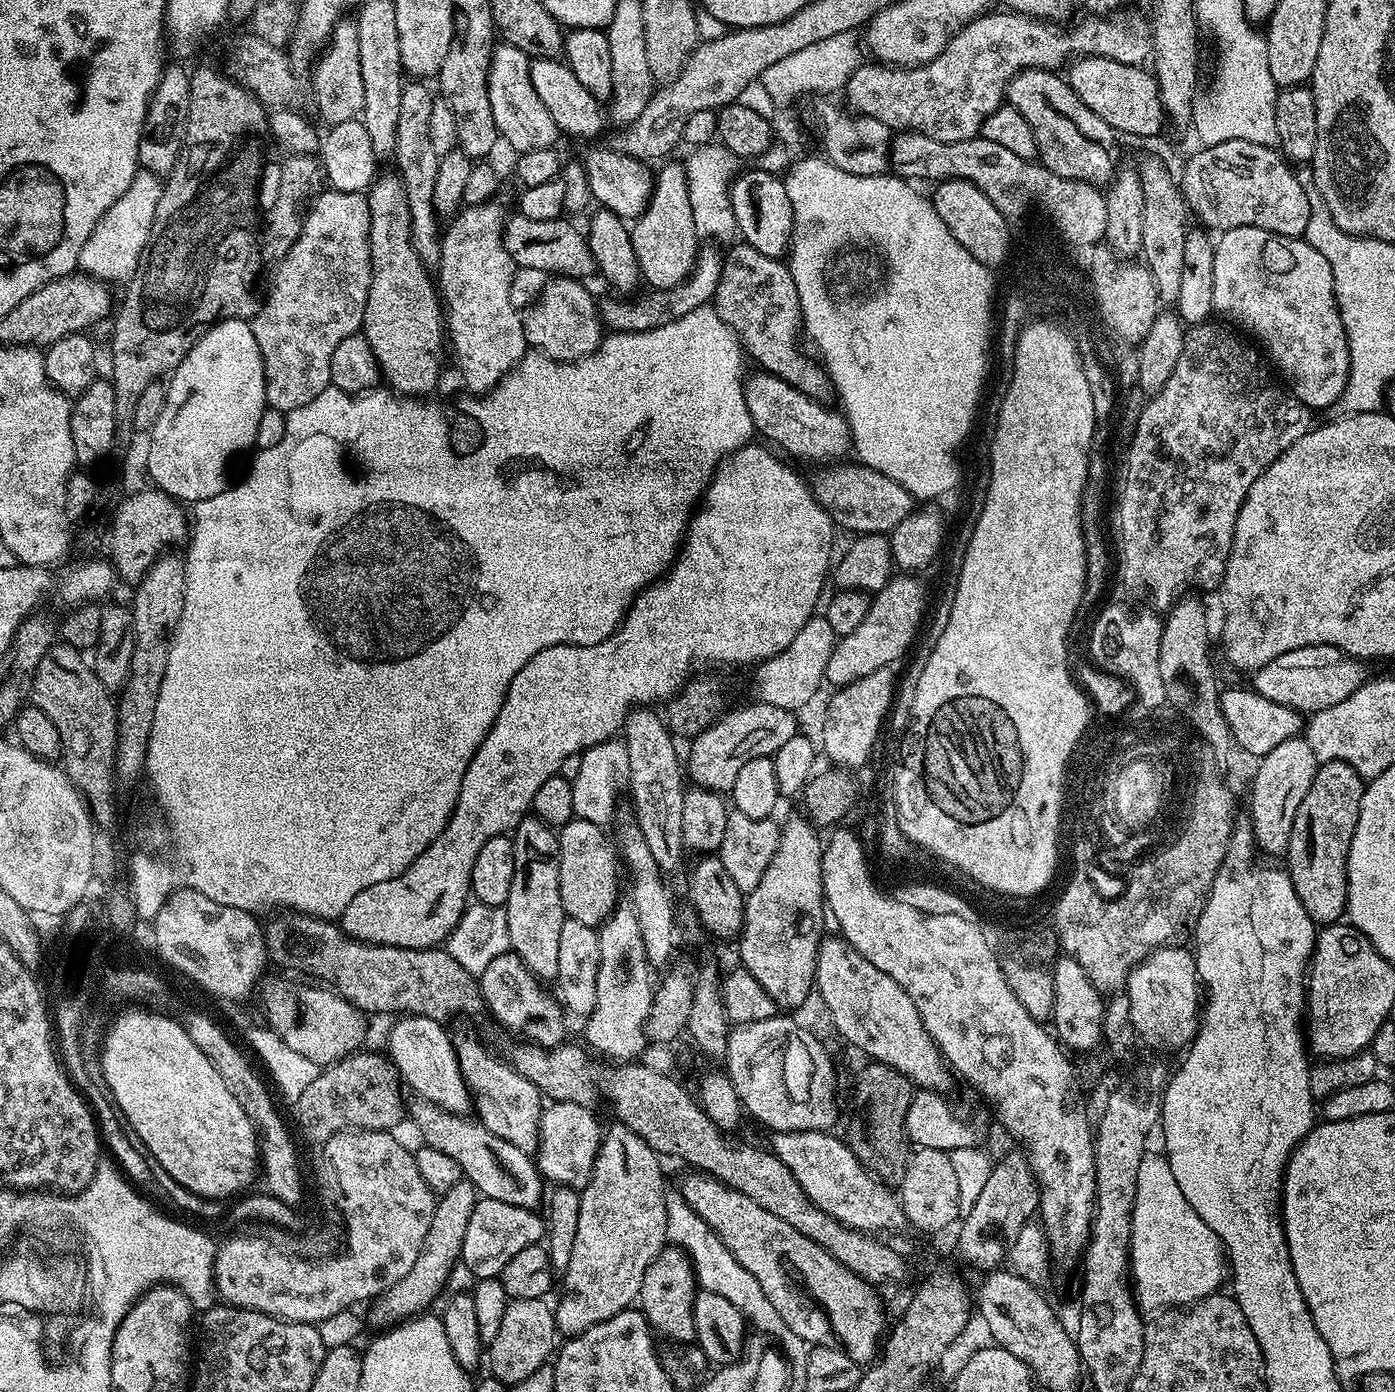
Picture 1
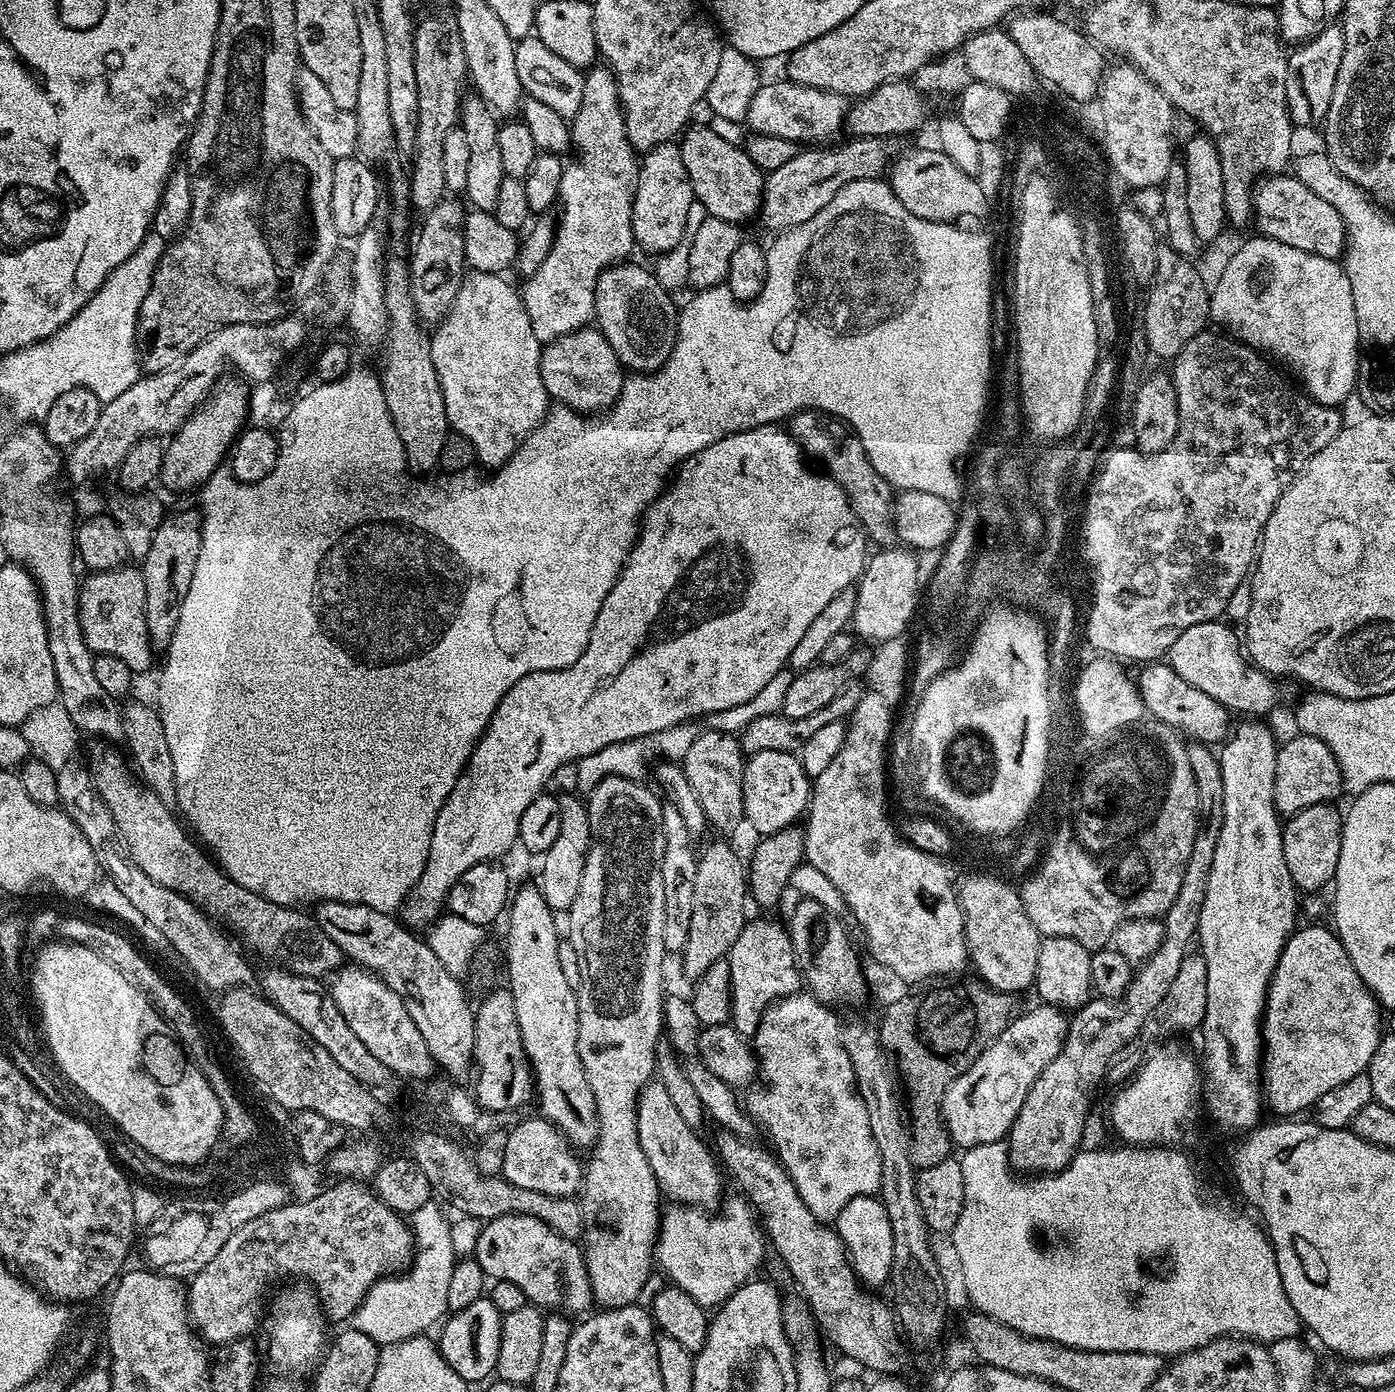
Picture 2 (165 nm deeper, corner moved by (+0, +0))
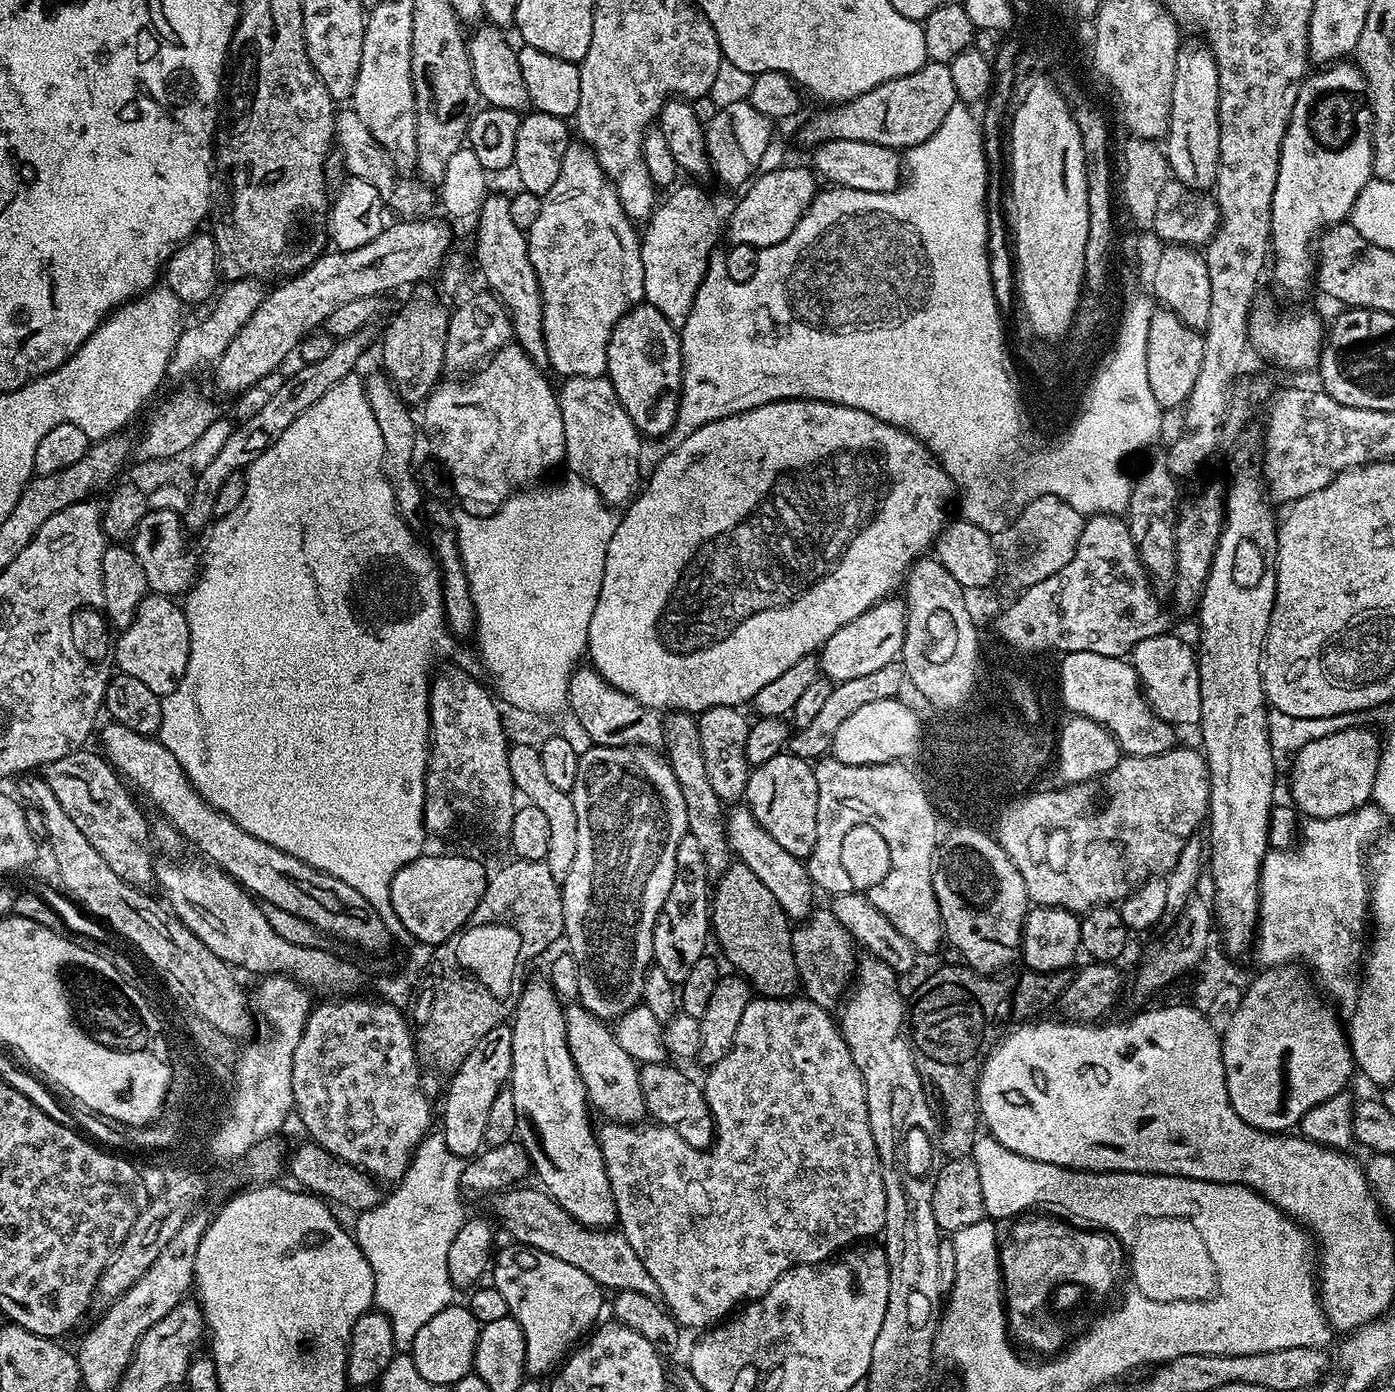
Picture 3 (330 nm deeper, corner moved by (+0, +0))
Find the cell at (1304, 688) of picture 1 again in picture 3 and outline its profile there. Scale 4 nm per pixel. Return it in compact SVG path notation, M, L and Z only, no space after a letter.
M1161 634L1138 642L1130 653L1130 663L1136 670L1138 682L1148 702L1166 723L1199 725L1200 666L1197 653L1184 640Z

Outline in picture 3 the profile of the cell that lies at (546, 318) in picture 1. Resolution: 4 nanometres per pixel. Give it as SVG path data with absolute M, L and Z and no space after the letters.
M607 375L602 376L570 376L563 381L564 385L559 385L558 399L560 401L560 409L562 410L562 426L566 434L566 446L564 447L564 459L566 466L573 476L580 476L583 478L594 491L597 492L604 500L605 505L612 506L612 504L627 505L629 502L636 499L641 487L642 476L640 480L640 440L642 441L641 432L636 429L634 422L630 422L630 414L626 414L626 410L622 406L622 402L618 402L618 394L614 390L614 386L608 381Z

